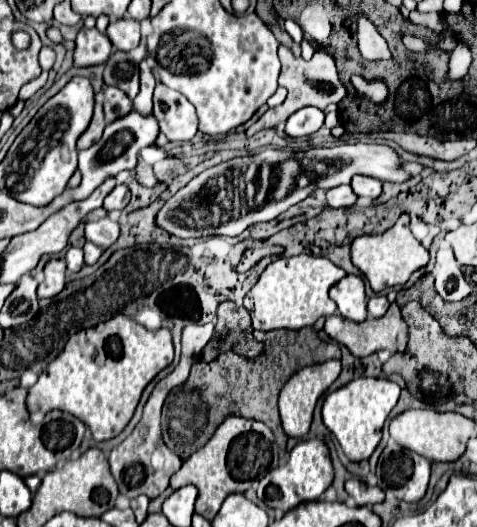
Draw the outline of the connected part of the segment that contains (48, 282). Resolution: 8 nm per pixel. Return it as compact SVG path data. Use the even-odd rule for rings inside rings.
M50 260L44 266L44 282L38 286L38 298L52 298L56 296L66 284L66 262L64 260Z

